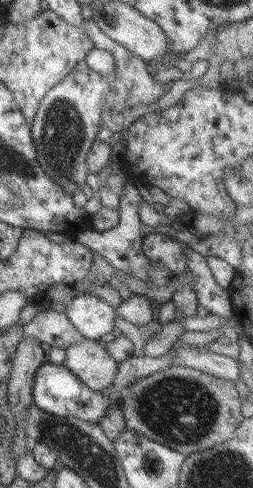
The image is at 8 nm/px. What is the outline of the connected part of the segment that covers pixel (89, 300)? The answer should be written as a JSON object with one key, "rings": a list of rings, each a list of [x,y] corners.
{"rings":[[[94,294],[74,295],[63,312],[84,338],[98,340],[112,331],[114,308]]]}

